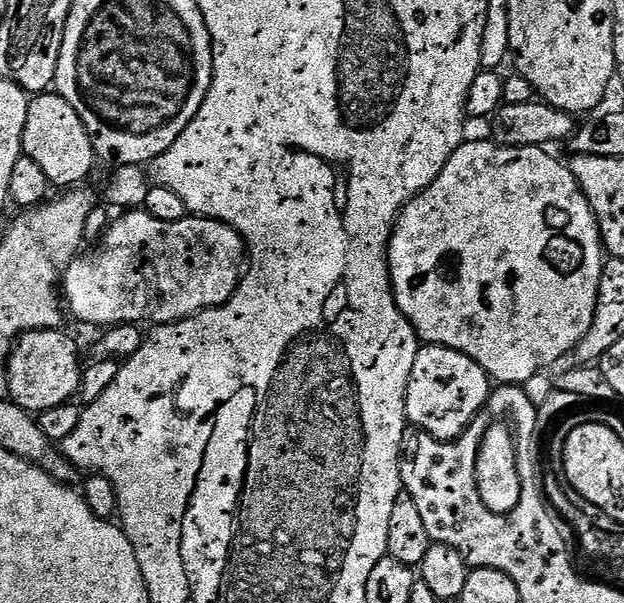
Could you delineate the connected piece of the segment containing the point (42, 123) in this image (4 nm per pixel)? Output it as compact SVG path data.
M53 90L30 99L27 120L23 126L21 151L43 170L43 174L47 174L50 185L57 187L58 184L61 190L80 185L77 183L87 179L95 165L93 143L79 114L75 114L72 106Z

